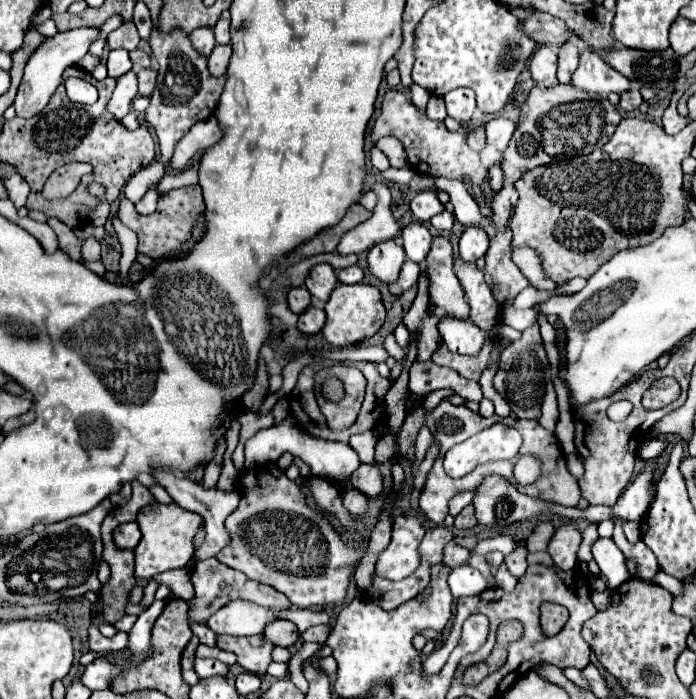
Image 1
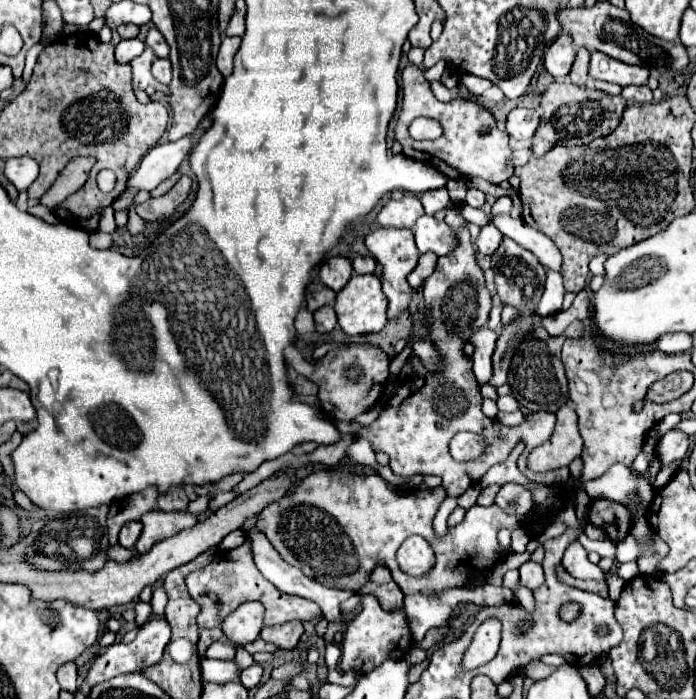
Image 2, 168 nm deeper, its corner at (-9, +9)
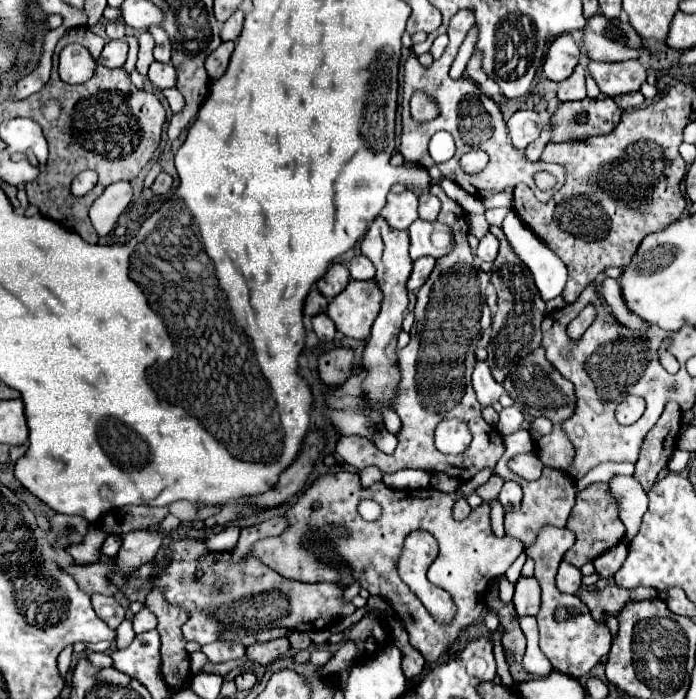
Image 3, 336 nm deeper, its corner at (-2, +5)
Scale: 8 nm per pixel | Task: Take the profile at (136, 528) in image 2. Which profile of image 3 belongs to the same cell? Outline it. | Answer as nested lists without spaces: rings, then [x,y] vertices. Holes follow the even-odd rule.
[[[109,535],[109,537],[103,541],[103,545],[101,545],[101,553],[103,553],[105,557],[113,559],[115,553],[119,551],[119,547],[121,547],[121,537],[119,537],[119,535]]]

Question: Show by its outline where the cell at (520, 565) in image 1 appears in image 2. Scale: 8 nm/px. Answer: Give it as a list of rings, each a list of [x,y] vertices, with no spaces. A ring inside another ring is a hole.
[[[528,561],[518,571],[520,571],[520,583],[526,585],[528,589],[532,589],[532,591],[538,589],[544,583],[544,573],[542,573],[542,565],[540,563]]]

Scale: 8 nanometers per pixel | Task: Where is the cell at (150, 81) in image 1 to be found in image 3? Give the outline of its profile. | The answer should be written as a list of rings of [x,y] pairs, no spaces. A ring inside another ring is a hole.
[[[157,61],[151,63],[147,77],[157,89],[169,89],[169,87],[175,87],[177,83],[177,73],[171,63],[157,63]]]

